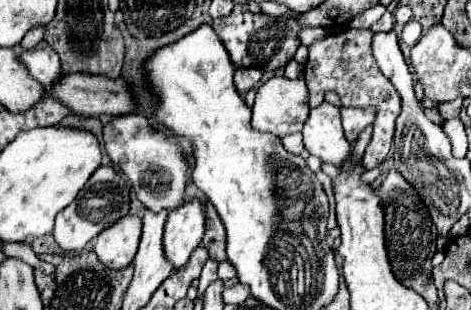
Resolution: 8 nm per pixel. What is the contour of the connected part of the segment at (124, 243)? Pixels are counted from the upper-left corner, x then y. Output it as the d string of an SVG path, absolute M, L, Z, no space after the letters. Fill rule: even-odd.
M137 214L117 220L113 228L107 228L95 240L95 254L107 268L125 268L131 264L141 238L141 218Z

